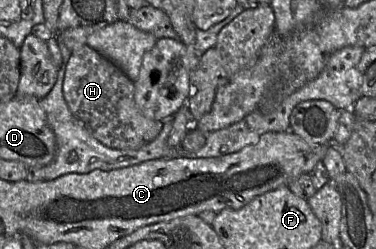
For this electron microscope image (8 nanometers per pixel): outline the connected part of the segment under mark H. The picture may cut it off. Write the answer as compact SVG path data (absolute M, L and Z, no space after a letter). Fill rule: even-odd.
M87 45L71 52L63 96L73 117L100 143L113 149L138 149L154 140L163 123L146 118L134 100L134 82L114 63Z

